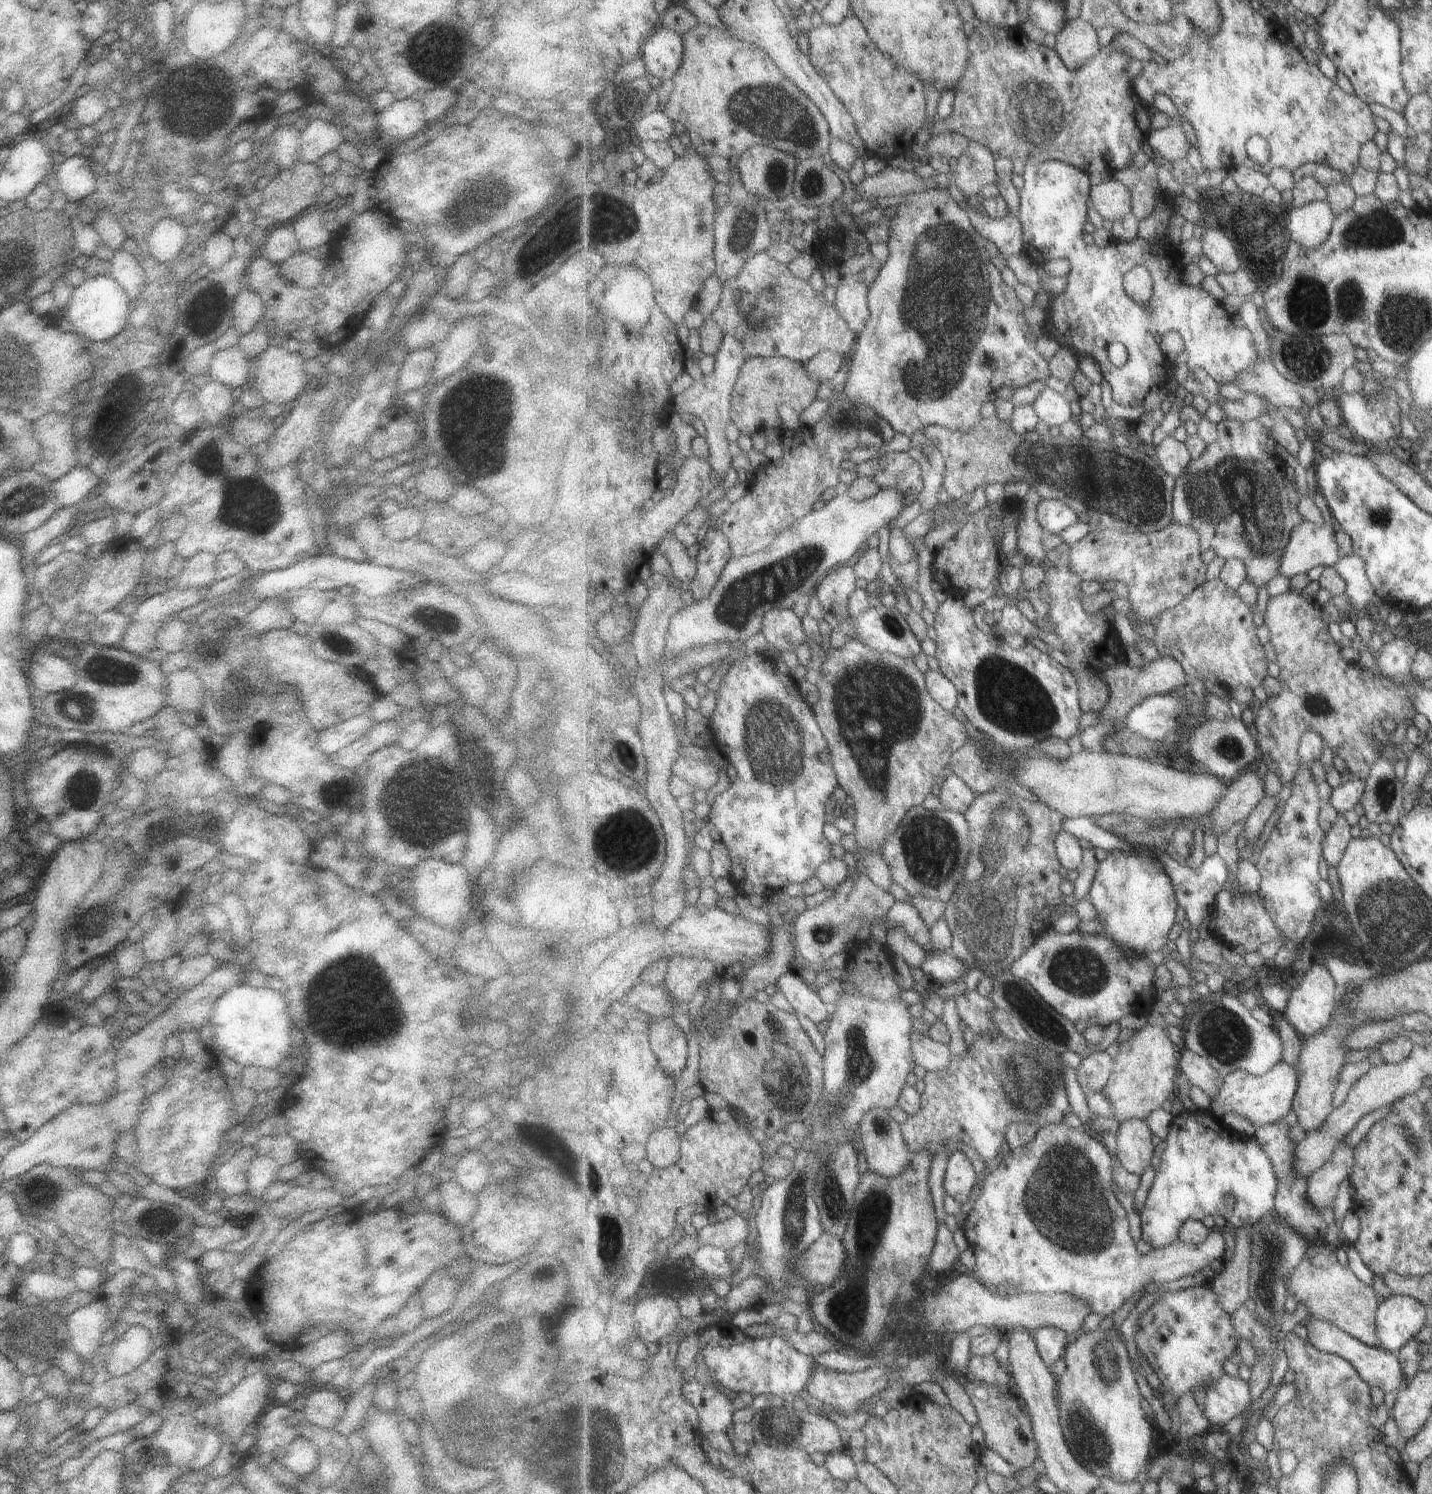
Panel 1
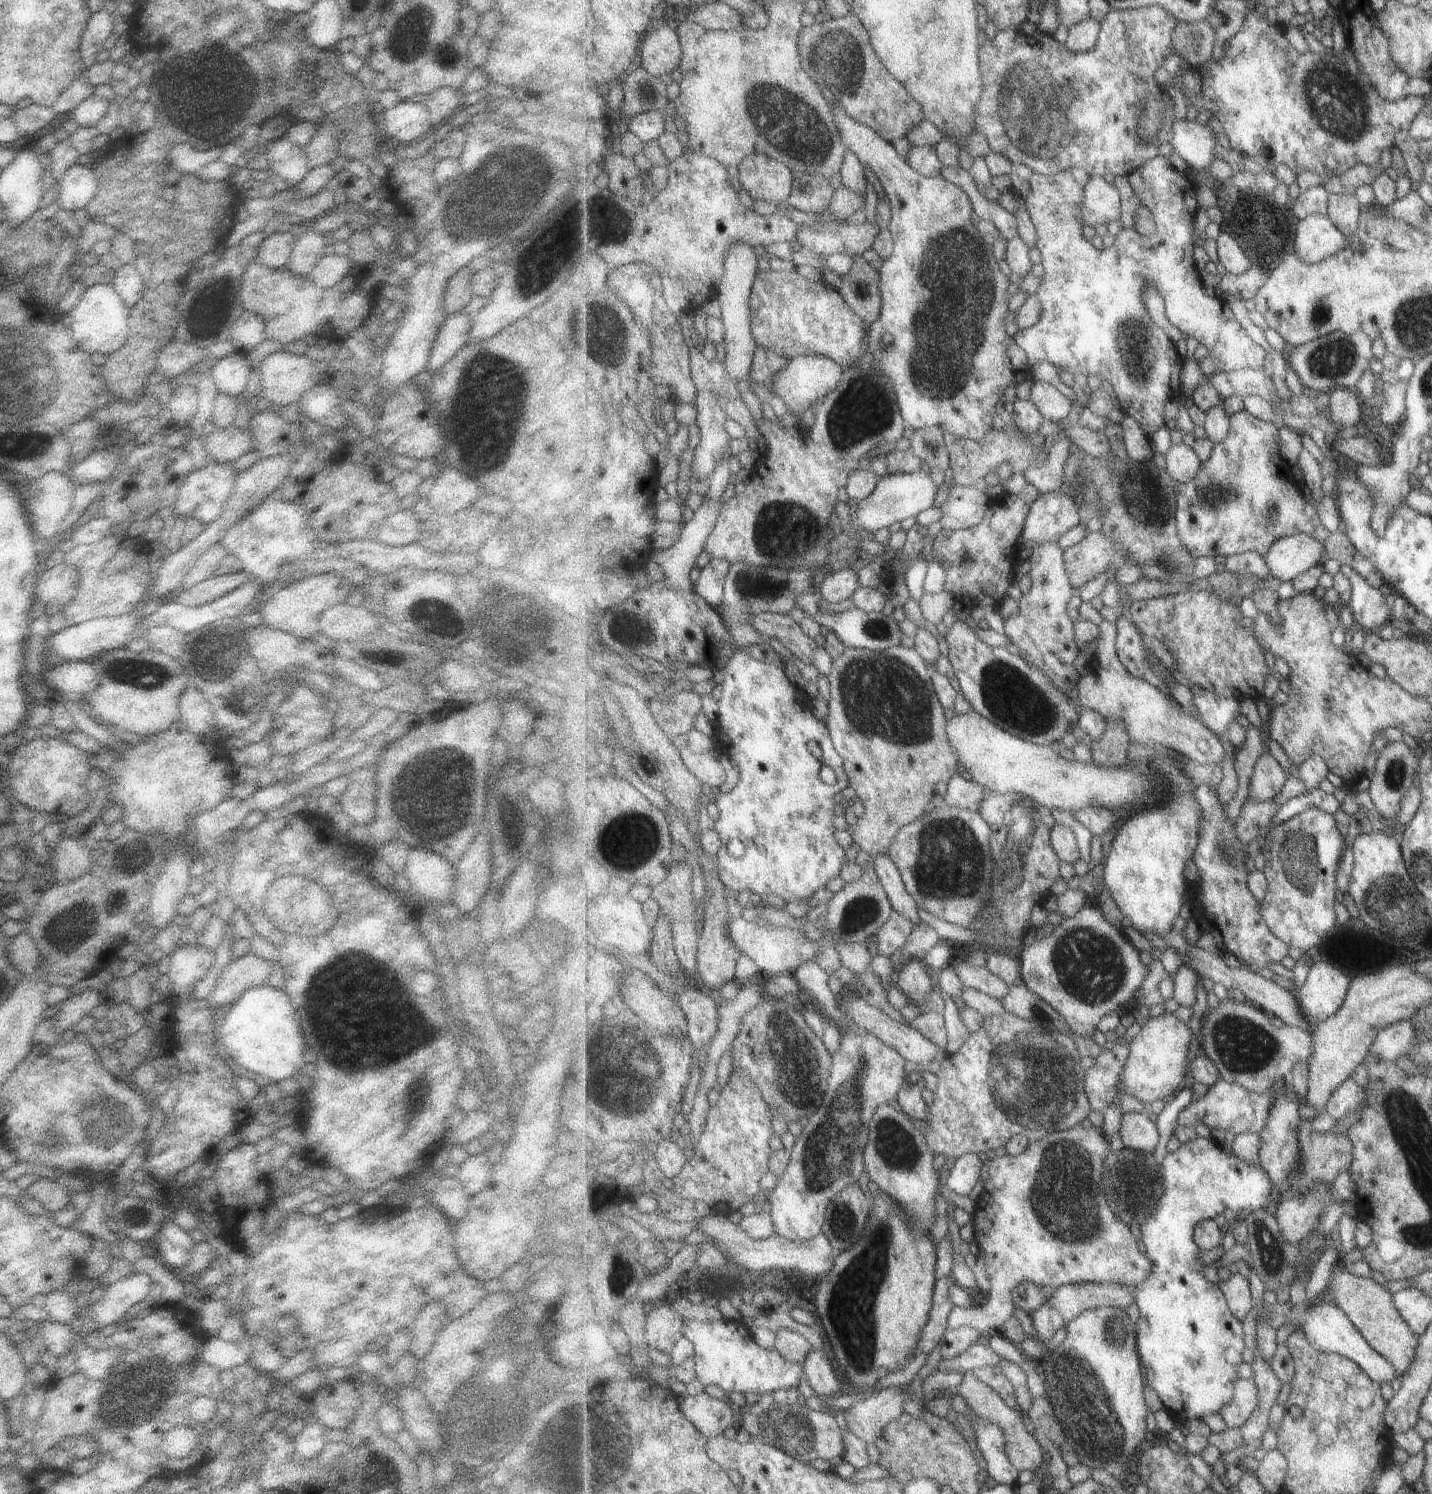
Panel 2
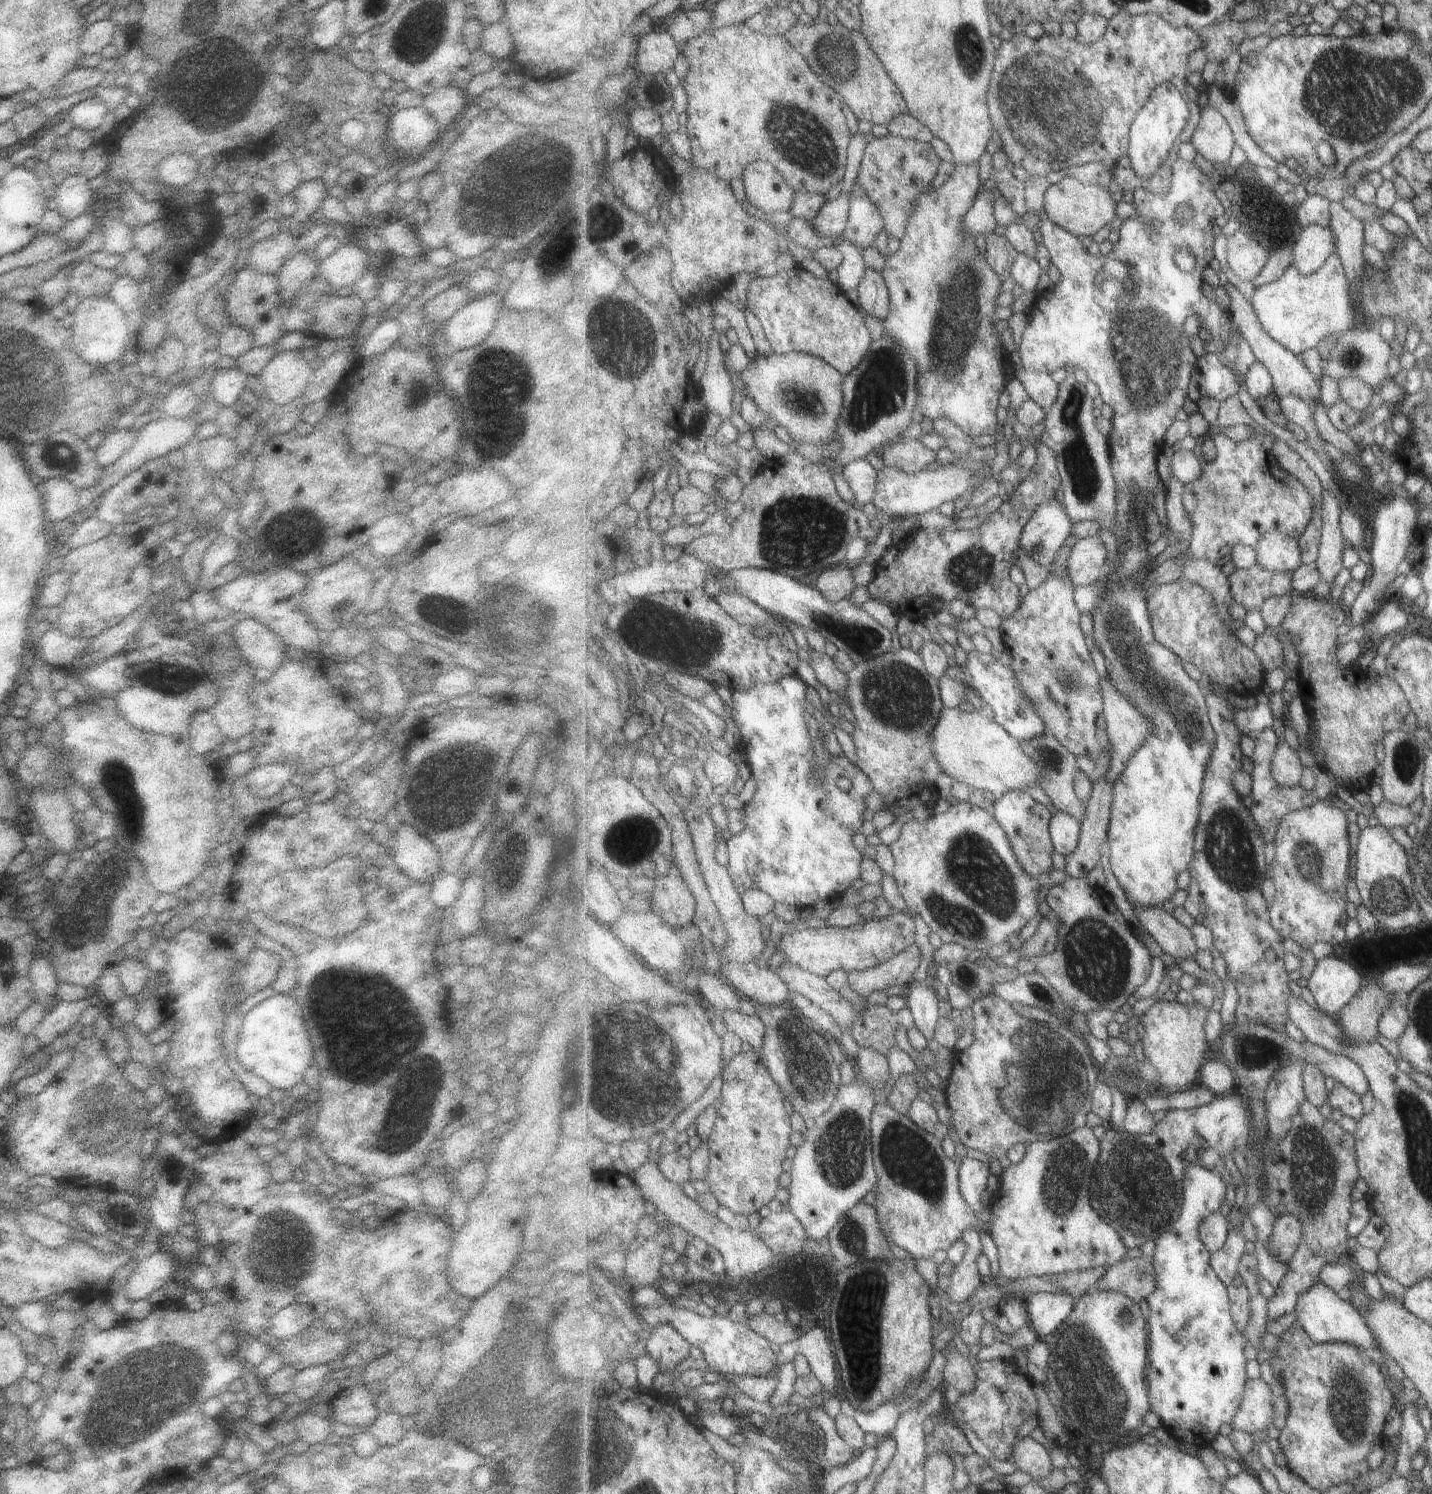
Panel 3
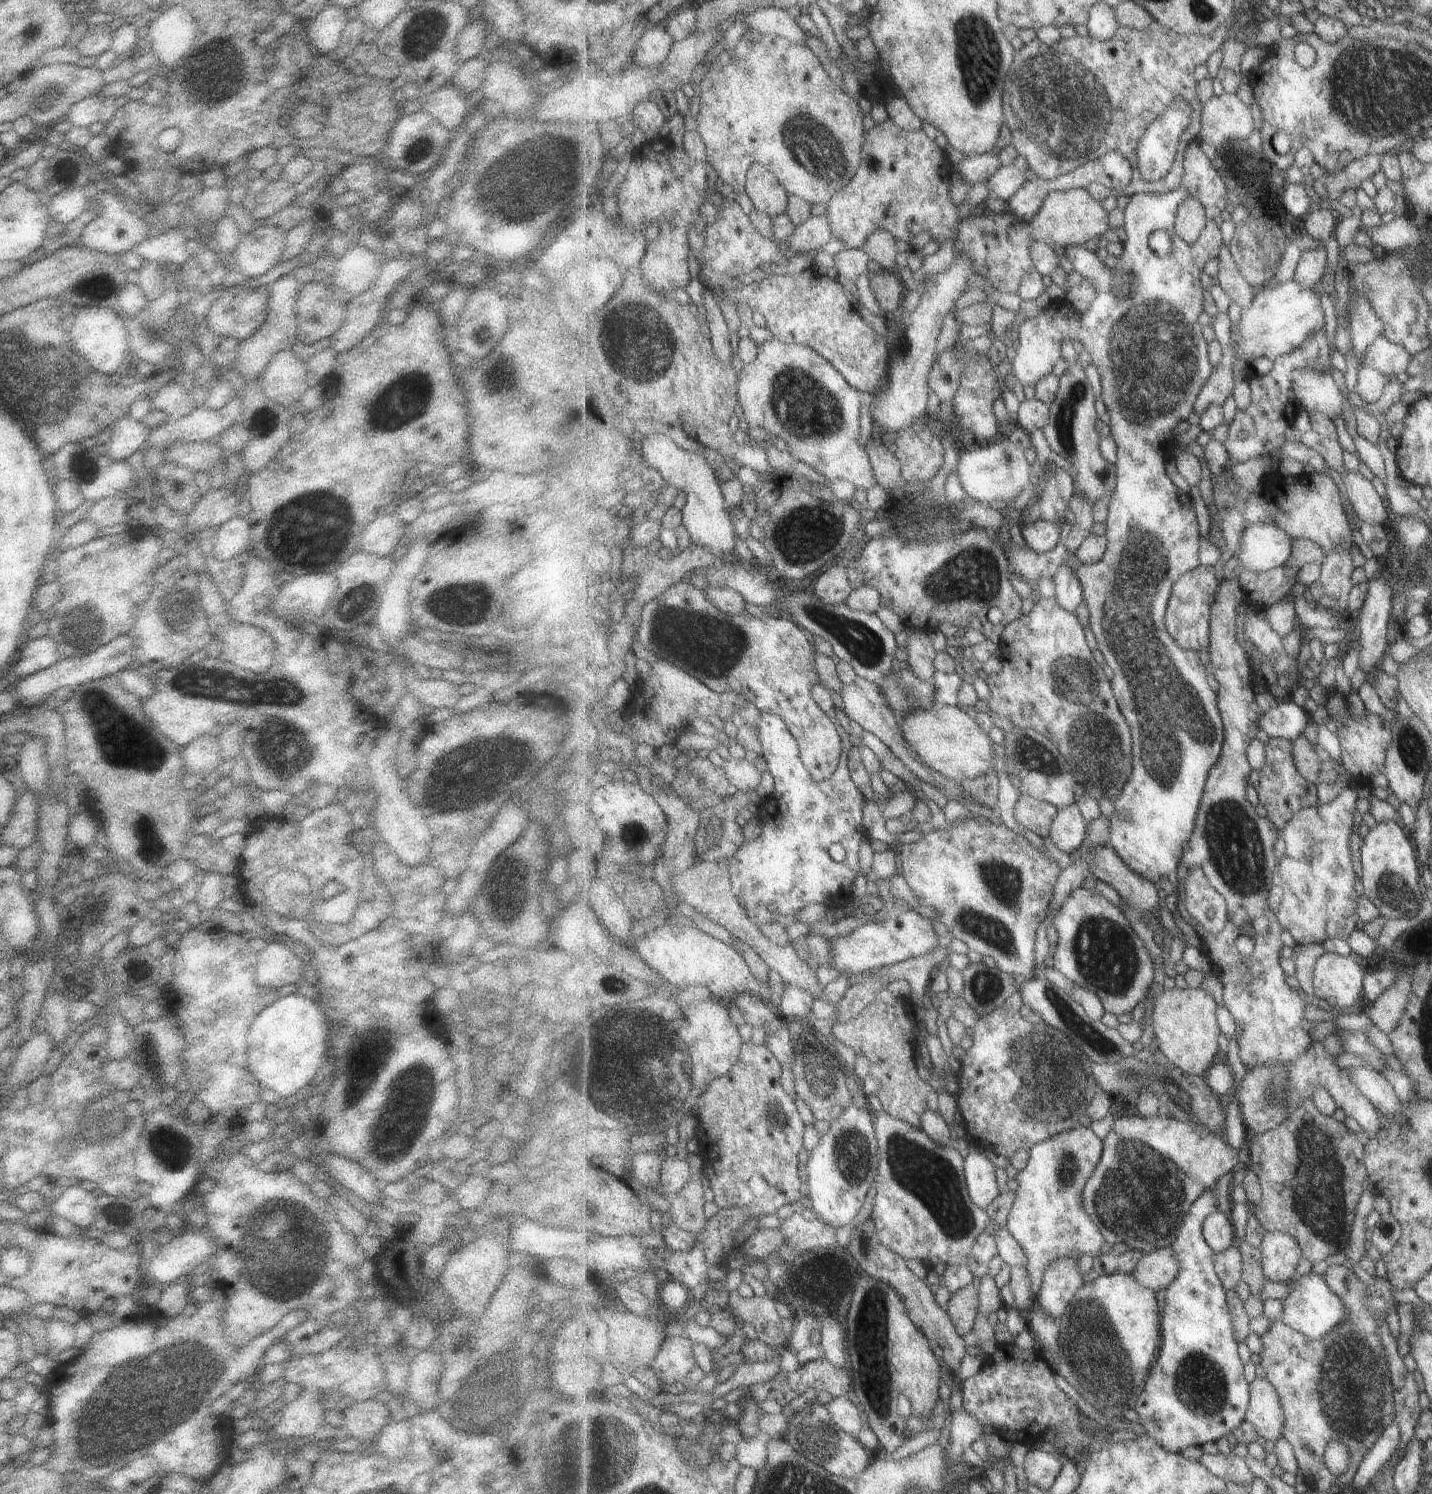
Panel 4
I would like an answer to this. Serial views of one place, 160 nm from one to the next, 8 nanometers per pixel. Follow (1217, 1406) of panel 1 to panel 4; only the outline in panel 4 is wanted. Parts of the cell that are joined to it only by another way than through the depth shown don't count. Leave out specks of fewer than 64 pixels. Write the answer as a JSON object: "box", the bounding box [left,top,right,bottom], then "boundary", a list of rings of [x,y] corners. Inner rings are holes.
{"box":[1246,1380,1284,1443],"boundary":[[[1267,1380],[1252,1382],[1252,1400],[1246,1414],[1260,1436],[1276,1443],[1284,1436],[1284,1406],[1278,1390]]]}

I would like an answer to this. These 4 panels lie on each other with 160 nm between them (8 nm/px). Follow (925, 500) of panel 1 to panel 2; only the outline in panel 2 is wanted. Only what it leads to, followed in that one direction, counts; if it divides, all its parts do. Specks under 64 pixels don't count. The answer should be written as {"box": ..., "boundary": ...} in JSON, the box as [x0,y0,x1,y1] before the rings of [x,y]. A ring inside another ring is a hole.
{"box":[909,428,951,472],"boundary":[[[919,428],[915,430],[910,442],[909,449],[929,467],[941,469],[943,472],[951,468],[950,453],[941,428]]]}

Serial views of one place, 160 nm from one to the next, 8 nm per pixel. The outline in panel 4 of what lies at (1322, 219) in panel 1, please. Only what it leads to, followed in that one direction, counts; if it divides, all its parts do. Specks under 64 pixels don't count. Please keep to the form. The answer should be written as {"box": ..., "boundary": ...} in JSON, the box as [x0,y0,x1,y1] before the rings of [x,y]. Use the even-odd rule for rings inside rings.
{"box":[1294,246,1328,289],"boundary":[[[1325,246],[1306,252],[1298,262],[1294,279],[1306,289],[1315,288],[1315,284],[1328,271],[1328,252]]]}

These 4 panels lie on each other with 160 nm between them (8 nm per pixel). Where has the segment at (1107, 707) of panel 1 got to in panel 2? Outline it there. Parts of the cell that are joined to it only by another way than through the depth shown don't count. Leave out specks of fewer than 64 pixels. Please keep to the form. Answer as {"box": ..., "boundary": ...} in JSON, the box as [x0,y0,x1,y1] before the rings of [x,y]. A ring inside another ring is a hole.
{"box":[1091,718,1129,766],"boundary":[[[1107,718],[1107,730],[1105,736],[1094,740],[1091,744],[1092,760],[1101,766],[1123,766],[1127,760],[1127,750],[1129,749],[1129,734],[1125,730],[1125,724],[1115,722]]]}

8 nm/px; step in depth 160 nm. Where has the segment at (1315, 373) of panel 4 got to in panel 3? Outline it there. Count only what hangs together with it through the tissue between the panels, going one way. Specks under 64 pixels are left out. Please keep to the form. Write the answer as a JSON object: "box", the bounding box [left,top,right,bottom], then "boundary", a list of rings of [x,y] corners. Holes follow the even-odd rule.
{"box":[1227,285,1321,405],"boundary":[[[1228,285],[1227,293],[1230,298],[1229,315],[1231,316],[1231,320],[1251,345],[1257,360],[1263,362],[1269,369],[1274,380],[1273,391],[1275,391],[1275,394],[1279,398],[1287,395],[1297,395],[1305,402],[1313,403],[1314,405],[1321,404],[1319,400],[1319,396],[1321,396],[1321,379],[1317,378],[1317,376],[1297,358],[1294,352],[1285,349],[1284,346],[1276,345],[1275,341],[1269,336],[1269,333],[1265,332],[1256,310],[1252,305],[1252,301],[1247,300],[1247,298],[1241,294],[1239,288]]]}

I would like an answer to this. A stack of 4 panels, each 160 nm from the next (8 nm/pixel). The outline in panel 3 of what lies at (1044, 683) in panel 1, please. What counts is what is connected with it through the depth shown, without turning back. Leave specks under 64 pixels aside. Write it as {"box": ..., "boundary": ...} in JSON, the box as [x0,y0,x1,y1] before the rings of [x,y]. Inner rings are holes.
{"box":[944,649,1045,742],"boundary":[[[975,649],[967,654],[963,668],[956,665],[949,667],[944,676],[975,688],[983,703],[993,708],[994,719],[1019,742],[1045,734],[1044,720],[1035,712],[1034,704],[1021,692],[1014,670],[1011,666],[1003,666],[998,659],[996,654],[983,654]]]}

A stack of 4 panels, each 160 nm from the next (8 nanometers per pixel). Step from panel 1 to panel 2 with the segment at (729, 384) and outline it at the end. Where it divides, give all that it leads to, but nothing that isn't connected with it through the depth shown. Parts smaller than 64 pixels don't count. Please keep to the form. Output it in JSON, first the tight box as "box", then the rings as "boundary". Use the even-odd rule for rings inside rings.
{"box":[649,243,759,591],"boundary":[[[736,243],[728,251],[724,276],[716,288],[718,290],[716,298],[721,306],[721,318],[726,328],[724,362],[729,366],[729,376],[733,380],[740,381],[748,378],[754,362],[754,354],[758,347],[758,342],[752,333],[751,296],[759,271],[759,260],[757,260],[757,254],[755,254],[753,247],[745,243]],[[725,458],[709,477],[709,488],[705,494],[703,494],[703,507],[695,512],[691,521],[682,526],[679,540],[673,544],[671,548],[666,550],[655,549],[653,550],[653,554],[649,555],[649,558],[660,566],[660,571],[665,575],[665,580],[667,580],[669,587],[680,589],[681,591],[692,590],[693,582],[691,582],[691,578],[689,578],[689,576],[691,576],[691,570],[695,568],[697,556],[703,552],[708,537],[715,529],[718,517],[720,516],[719,504],[721,504],[723,492],[725,492],[727,484],[730,484],[729,478],[731,478],[731,474],[732,472],[729,470],[728,458]]]}

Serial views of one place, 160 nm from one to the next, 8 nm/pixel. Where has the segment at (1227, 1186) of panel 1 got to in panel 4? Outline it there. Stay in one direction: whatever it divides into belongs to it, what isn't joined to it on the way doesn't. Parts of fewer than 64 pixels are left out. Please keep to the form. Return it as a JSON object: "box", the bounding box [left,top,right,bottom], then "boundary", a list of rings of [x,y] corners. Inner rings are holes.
{"box":[1135,1191,1252,1453],"boundary":[[[1205,1191],[1193,1204],[1171,1246],[1180,1260],[1179,1276],[1158,1294],[1162,1296],[1161,1304],[1164,1308],[1161,1323],[1162,1343],[1135,1408],[1146,1434],[1172,1453],[1203,1446],[1207,1442],[1216,1443],[1219,1438],[1223,1438],[1227,1432],[1232,1432],[1244,1422],[1252,1400],[1252,1386],[1244,1375],[1246,1364],[1243,1364],[1239,1356],[1239,1344],[1232,1325],[1228,1293],[1216,1271],[1216,1252],[1204,1237],[1205,1219],[1217,1209],[1217,1197],[1213,1191]]]}

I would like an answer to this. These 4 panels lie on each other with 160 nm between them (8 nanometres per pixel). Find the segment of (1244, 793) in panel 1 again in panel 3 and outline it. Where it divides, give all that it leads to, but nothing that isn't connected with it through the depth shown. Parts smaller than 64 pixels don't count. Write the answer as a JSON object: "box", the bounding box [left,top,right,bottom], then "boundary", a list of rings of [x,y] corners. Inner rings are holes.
{"box":[1272,740,1305,786],"boundary":[[[1283,740],[1278,746],[1272,762],[1275,780],[1283,786],[1297,786],[1302,781],[1305,767],[1300,753],[1291,748],[1287,744],[1287,740]]]}

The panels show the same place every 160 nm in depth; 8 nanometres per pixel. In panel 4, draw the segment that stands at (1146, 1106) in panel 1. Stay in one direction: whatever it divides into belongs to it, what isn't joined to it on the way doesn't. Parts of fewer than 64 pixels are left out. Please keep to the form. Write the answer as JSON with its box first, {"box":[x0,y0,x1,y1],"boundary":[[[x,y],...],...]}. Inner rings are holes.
{"box":[1152,987,1220,1075],"boundary":[[[1173,987],[1166,989],[1156,1000],[1152,1014],[1154,1045],[1175,1067],[1190,1075],[1204,1074],[1220,1059],[1219,1024],[1213,994],[1203,988]]]}

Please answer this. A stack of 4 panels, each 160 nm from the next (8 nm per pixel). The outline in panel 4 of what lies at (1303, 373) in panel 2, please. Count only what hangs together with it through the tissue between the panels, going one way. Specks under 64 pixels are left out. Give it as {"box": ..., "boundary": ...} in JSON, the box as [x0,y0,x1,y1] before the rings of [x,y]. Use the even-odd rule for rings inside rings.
{"box":[1359,335,1413,379],"boundary":[[[1381,335],[1365,352],[1359,366],[1373,367],[1392,379],[1403,378],[1413,355],[1403,346]]]}

